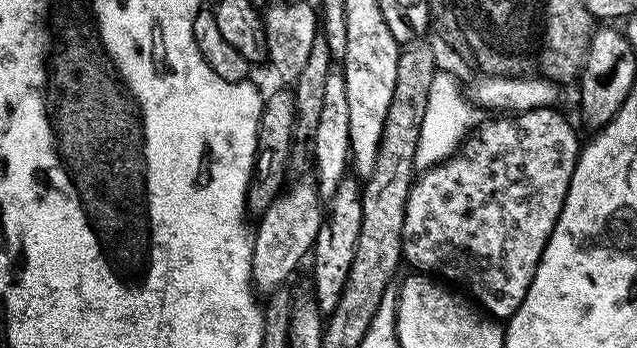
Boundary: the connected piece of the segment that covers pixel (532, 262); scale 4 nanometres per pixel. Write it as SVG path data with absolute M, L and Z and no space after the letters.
M526 108L513 116L495 117L498 119L488 123L487 126L479 125L474 132L478 134L471 133L453 156L447 158L441 165L423 169L417 175L414 187L411 188L408 196L408 208L404 216L404 236L402 237L402 252L405 261L411 262L419 271L441 276L447 283L453 284L455 287L463 286L463 288L458 288L465 291L485 313L498 320L508 320L518 311L520 304L524 304L524 296L528 296L532 276L536 272L536 268L540 264L540 256L552 236L552 228L556 228L556 220L562 211L562 205L572 180L572 172L578 163L580 153L578 134L570 127L569 120L564 115L557 114L556 111L557 109L554 108Z

